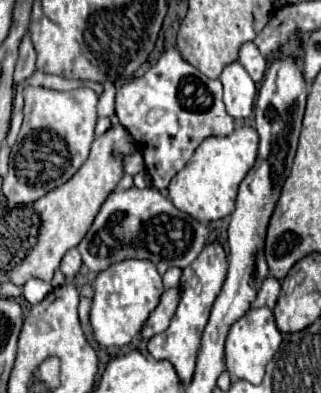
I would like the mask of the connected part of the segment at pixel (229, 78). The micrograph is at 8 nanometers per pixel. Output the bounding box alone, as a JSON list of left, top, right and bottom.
[219,62,257,120]

